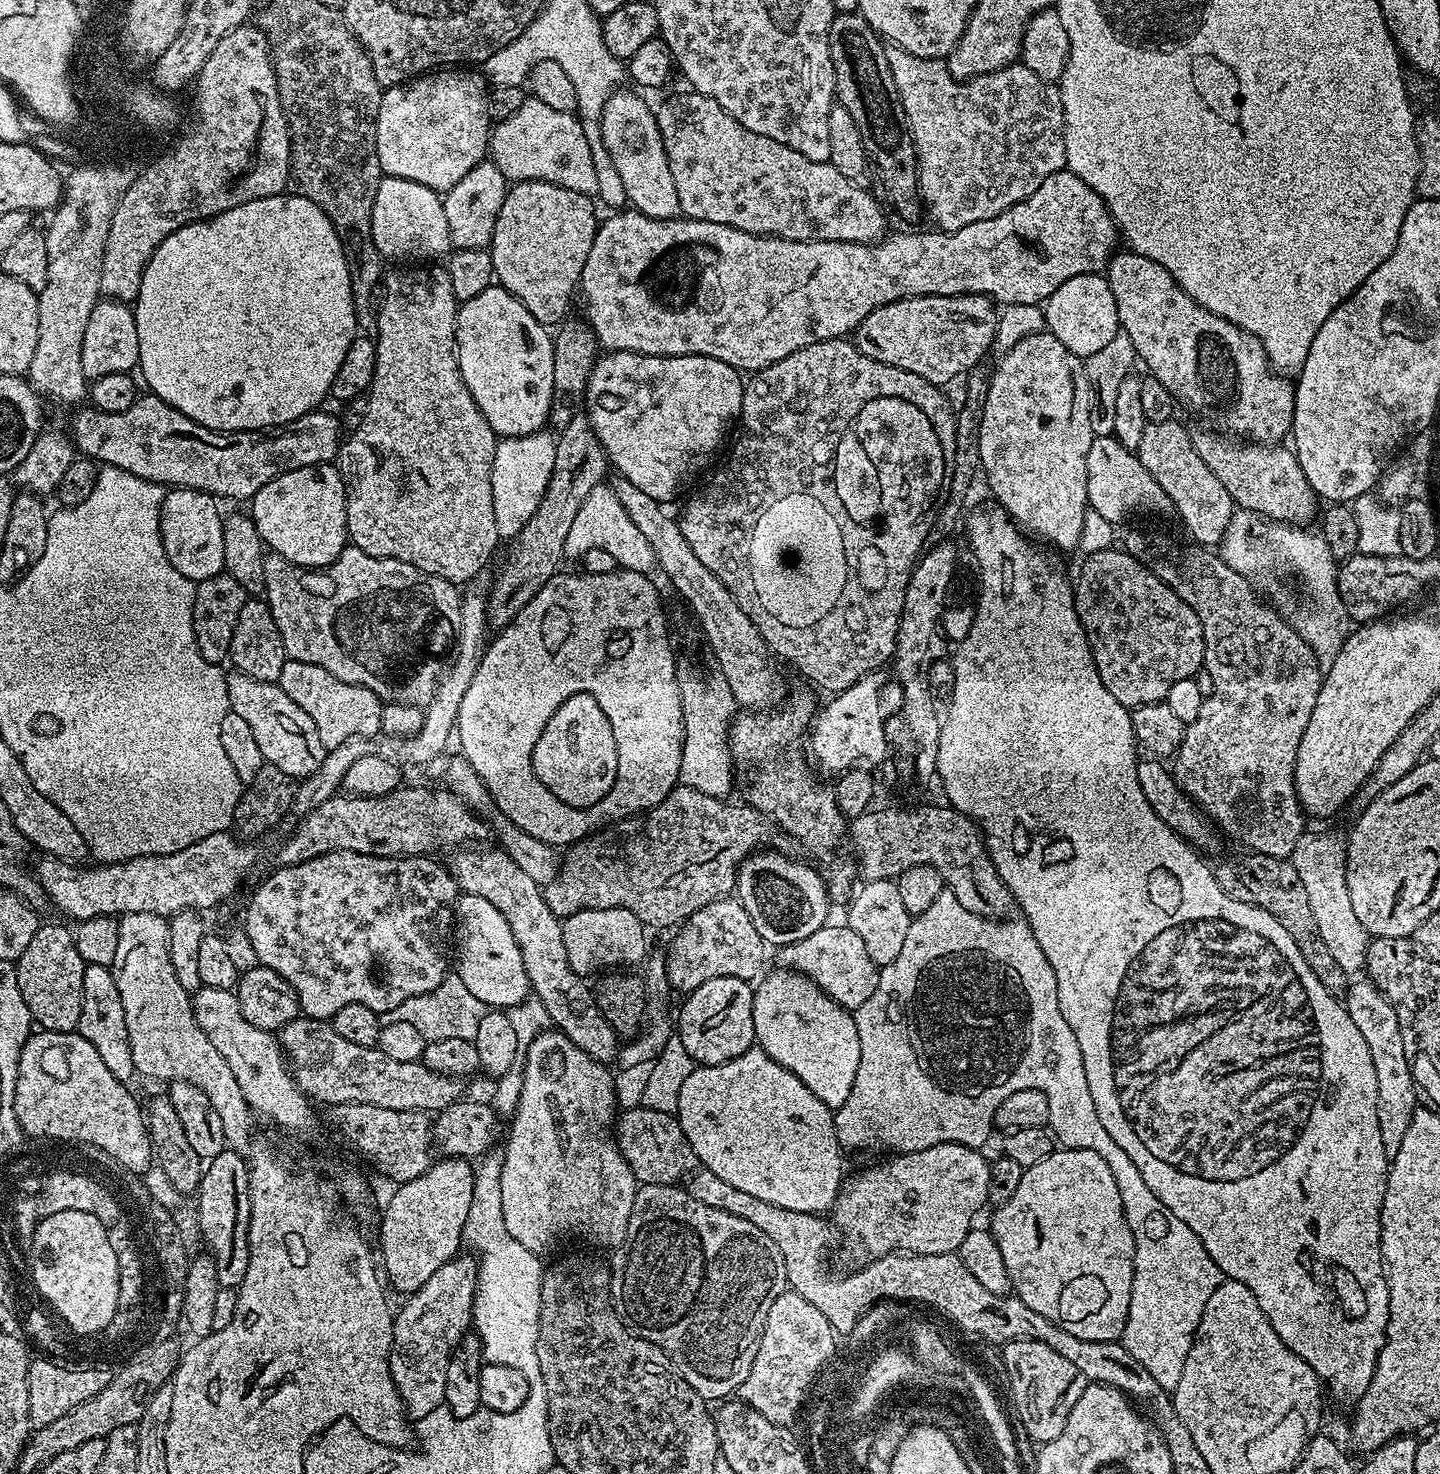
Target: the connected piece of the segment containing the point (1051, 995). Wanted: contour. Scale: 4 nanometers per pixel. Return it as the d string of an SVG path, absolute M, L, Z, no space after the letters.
M945 891L938 894L925 912L913 916L910 922L910 930L906 930L906 942L902 945L902 950L898 953L898 958L894 958L892 964L883 965L880 968L880 977L878 986L874 986L874 994L862 1002L860 1008L855 1009L856 1025L858 1026L858 1046L860 1047L860 1061L858 1062L858 1074L854 1078L854 1086L842 1102L840 1108L834 1112L834 1130L840 1143L840 1147L845 1150L851 1148L896 1148L897 1153L917 1152L926 1150L930 1146L939 1144L961 1144L967 1148L983 1149L984 1143L988 1140L988 1135L994 1132L994 1121L998 1106L1010 1094L1018 1090L1038 1090L1046 1094L1050 1106L1047 1127L1050 1129L1053 1137L1065 1148L1081 1148L1082 1150L1094 1150L1094 1154L1102 1154L1102 1159L1106 1161L1106 1166L1110 1166L1110 1174L1114 1174L1114 1182L1118 1182L1118 1194L1122 1194L1122 1210L1126 1214L1126 1222L1134 1234L1134 1278L1132 1279L1132 1289L1130 1290L1130 1310L1128 1311L1128 1321L1124 1327L1122 1343L1142 1366L1146 1366L1148 1373L1158 1381L1158 1386L1169 1390L1178 1386L1178 1378L1182 1378L1182 1366L1186 1366L1186 1358L1190 1354L1192 1339L1196 1336L1198 1322L1206 1310L1206 1301L1210 1294L1219 1286L1222 1279L1220 1267L1206 1254L1206 1246L1182 1222L1182 1218L1170 1214L1154 1194L1150 1194L1150 1186L1146 1186L1146 1181L1142 1174L1138 1174L1138 1166L1126 1158L1126 1150L1106 1134L1102 1122L1098 1118L1098 1110L1094 1110L1094 1098L1090 1098L1090 1086L1086 1082L1086 1066L1082 1062L1082 1050L1078 1050L1078 1038L1074 1038L1074 1030L1066 1026L1066 1018L1062 1018L1062 1010L1058 1006L1058 978L1056 971L1046 962L1046 954L1038 946L1038 938L1030 930L1028 921L1023 918L989 918L972 914L954 898L954 894Z

